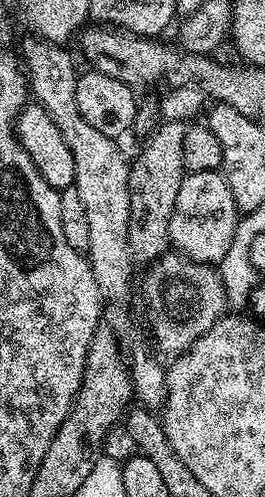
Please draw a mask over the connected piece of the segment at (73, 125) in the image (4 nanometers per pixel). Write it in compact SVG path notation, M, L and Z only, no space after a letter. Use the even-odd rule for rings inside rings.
M29 35L21 45L19 57L23 62L32 100L42 105L47 115L51 115L73 156L73 185L79 199L83 199L83 211L87 211L87 227L91 231L87 256L95 275L95 283L101 292L101 300L108 303L108 312L110 309L113 313L125 313L129 309L129 279L135 268L135 262L129 256L127 239L130 162L127 157L125 161L117 146L120 144L114 138L95 131L95 127L91 127L83 115L79 115L79 107L75 103L79 69L73 66L73 57L67 50L65 45L54 45L51 41Z

